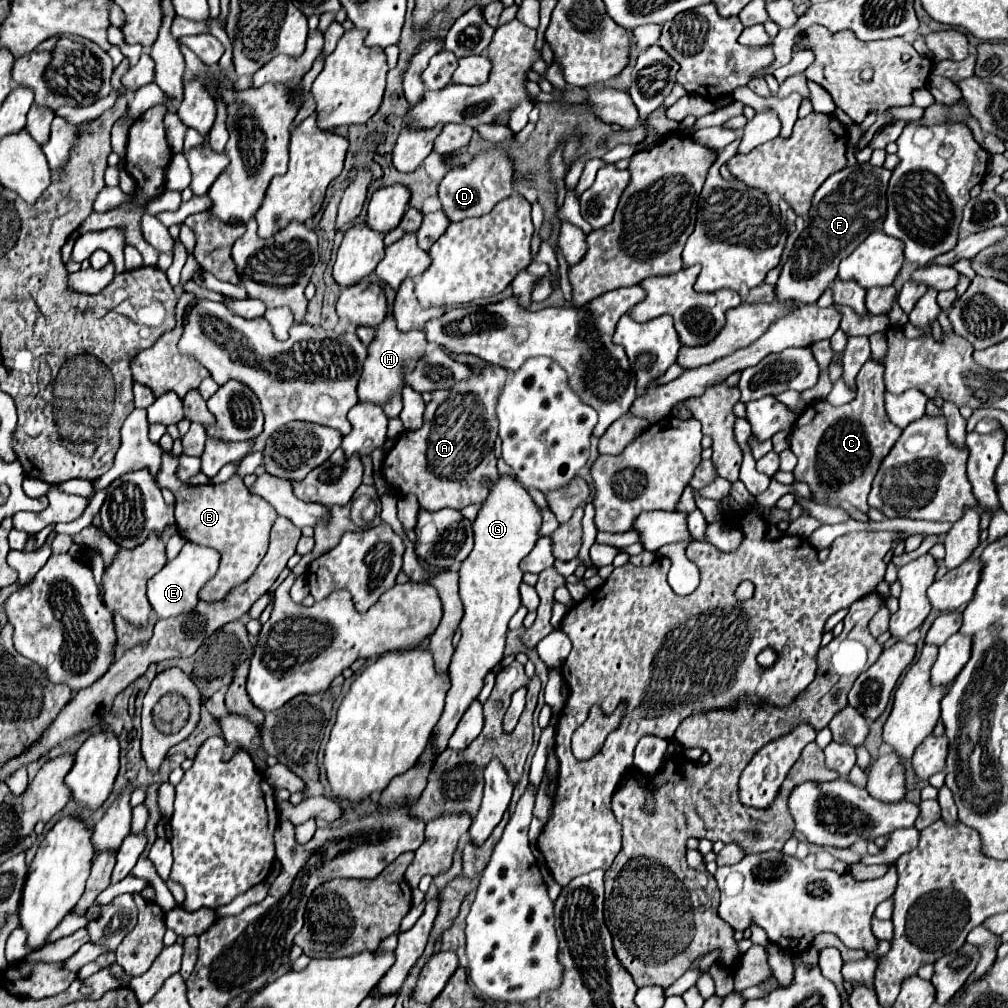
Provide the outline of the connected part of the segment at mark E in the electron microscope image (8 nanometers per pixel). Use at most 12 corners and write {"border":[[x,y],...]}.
{"border":[[186,541],[148,581],[160,619],[190,613],[220,553]]}

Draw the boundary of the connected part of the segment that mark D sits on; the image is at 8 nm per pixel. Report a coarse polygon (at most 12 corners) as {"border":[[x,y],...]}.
{"border":[[502,149],[454,167],[440,183],[450,221],[482,217],[512,193]]}

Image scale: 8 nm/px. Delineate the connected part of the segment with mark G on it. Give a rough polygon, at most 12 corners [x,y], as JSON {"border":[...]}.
{"border":[[512,475],[486,479],[460,567],[462,639],[434,727],[444,751],[520,609],[540,509]]}

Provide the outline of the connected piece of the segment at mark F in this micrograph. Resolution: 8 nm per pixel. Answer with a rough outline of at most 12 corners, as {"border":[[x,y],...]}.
{"border":[[886,167],[818,187],[776,283],[814,303],[838,263],[886,219]]}

